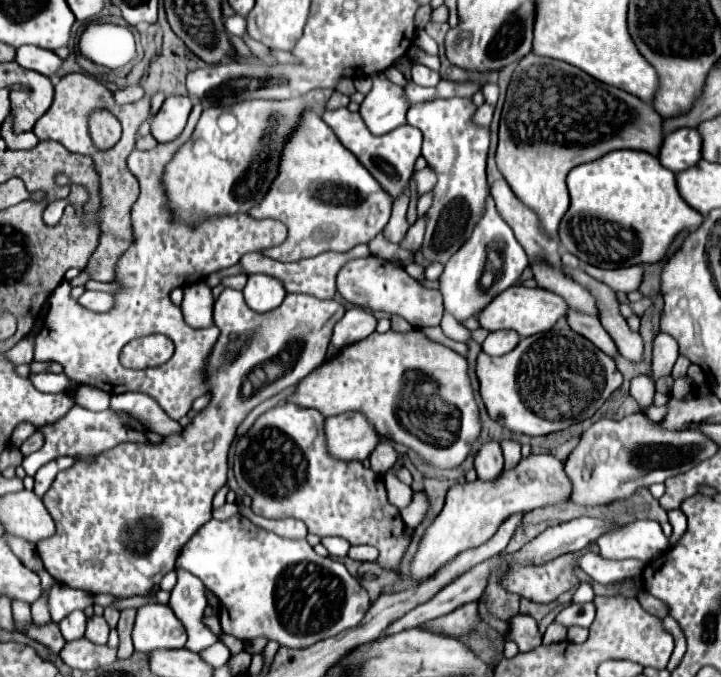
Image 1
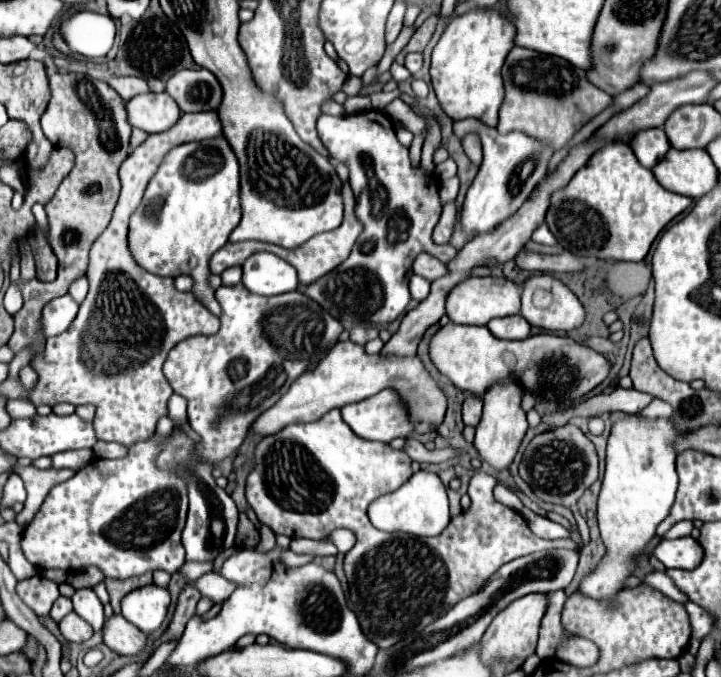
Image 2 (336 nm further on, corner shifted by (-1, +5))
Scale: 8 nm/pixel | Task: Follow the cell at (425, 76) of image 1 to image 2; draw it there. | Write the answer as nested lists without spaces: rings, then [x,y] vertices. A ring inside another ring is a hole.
[[[408,53],[406,55],[406,69],[414,75],[414,73],[418,73],[420,69],[422,69],[422,53]]]

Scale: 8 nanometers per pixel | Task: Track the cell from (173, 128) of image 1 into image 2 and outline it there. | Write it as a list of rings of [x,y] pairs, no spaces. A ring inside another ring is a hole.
[[[144,93],[126,103],[128,121],[146,133],[164,133],[180,119],[180,107],[168,93]]]

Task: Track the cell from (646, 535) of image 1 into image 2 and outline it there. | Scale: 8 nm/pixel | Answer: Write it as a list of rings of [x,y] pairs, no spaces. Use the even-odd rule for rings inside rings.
[[[680,537],[680,539],[674,539],[674,541],[662,539],[654,547],[652,555],[658,561],[662,561],[666,565],[666,569],[670,569],[670,567],[694,569],[702,561],[702,547],[692,537]]]

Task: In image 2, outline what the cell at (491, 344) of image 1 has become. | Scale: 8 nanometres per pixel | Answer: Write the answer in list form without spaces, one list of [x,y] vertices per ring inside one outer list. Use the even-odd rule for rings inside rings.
[[[512,315],[488,323],[488,329],[498,339],[524,339],[530,335],[530,325],[522,315]]]

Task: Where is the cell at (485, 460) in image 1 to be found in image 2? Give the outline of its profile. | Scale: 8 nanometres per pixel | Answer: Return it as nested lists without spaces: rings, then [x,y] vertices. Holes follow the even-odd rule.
[[[466,397],[462,405],[462,417],[464,423],[470,427],[476,427],[482,417],[482,401],[478,397]]]

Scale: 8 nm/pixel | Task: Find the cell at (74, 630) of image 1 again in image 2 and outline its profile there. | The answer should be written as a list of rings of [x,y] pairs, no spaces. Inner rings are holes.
[[[58,597],[56,599],[56,605],[52,607],[52,611],[50,611],[50,617],[58,623],[58,621],[62,621],[68,613],[72,613],[74,609],[72,609],[72,601],[68,599],[68,597]]]

